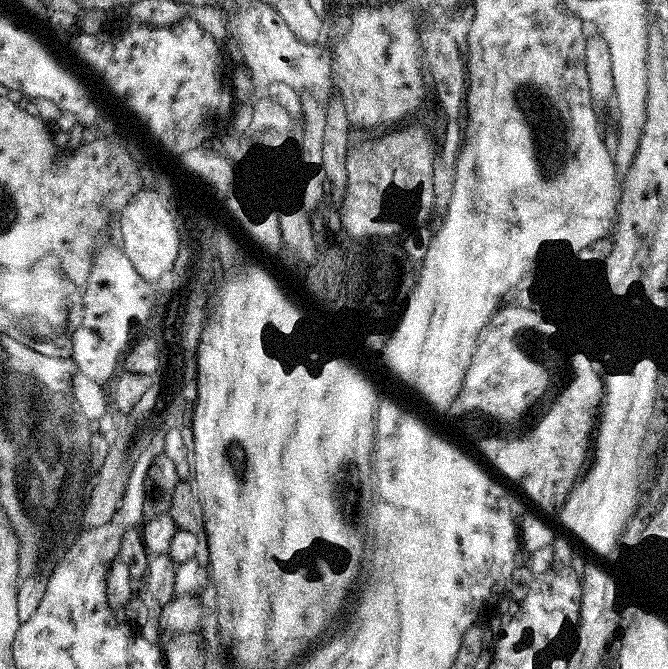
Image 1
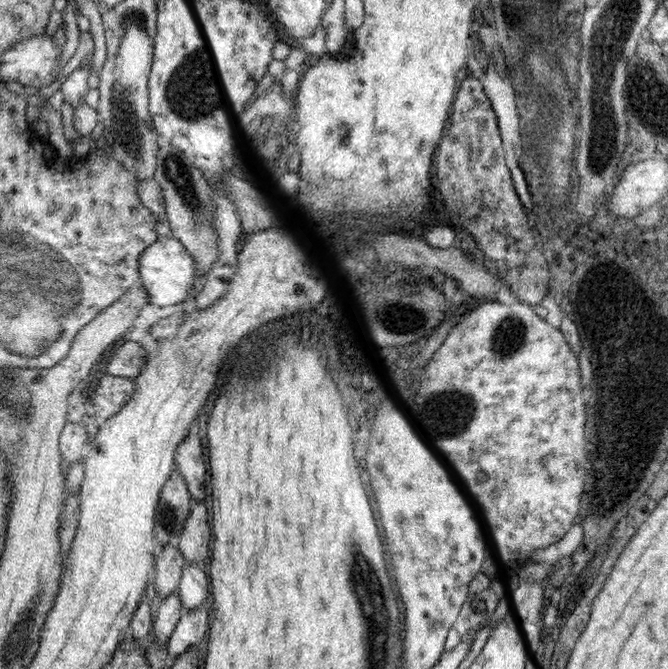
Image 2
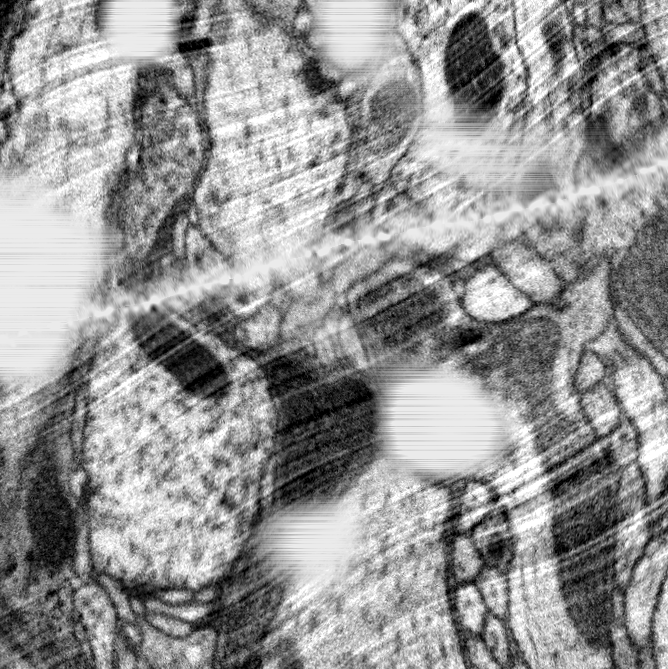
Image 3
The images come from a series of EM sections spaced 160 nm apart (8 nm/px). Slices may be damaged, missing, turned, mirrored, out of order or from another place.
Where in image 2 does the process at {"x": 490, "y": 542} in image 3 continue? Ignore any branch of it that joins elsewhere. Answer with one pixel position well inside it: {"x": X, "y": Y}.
{"x": 173, "y": 504}

